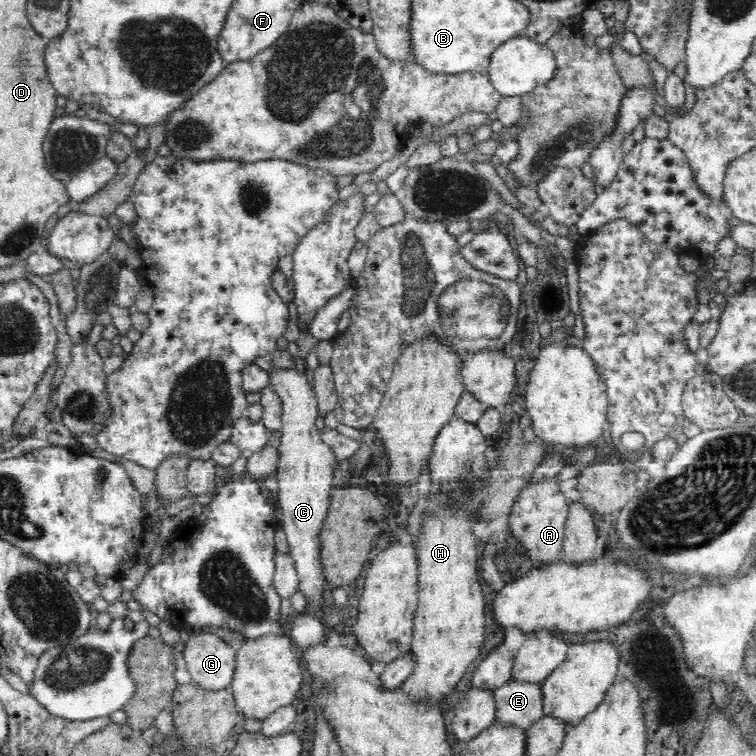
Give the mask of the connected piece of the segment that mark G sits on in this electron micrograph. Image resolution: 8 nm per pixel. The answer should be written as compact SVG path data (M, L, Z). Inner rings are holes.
M210 632L190 634L183 658L191 680L206 689L230 687L236 674L237 647Z

